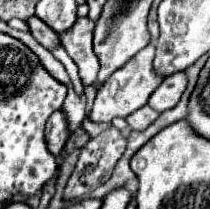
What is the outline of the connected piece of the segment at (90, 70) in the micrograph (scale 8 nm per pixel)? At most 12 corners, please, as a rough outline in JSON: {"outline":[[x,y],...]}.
{"outline":[[78,18],[60,34],[76,62],[84,86],[94,84],[100,70],[92,48],[94,26]]}

